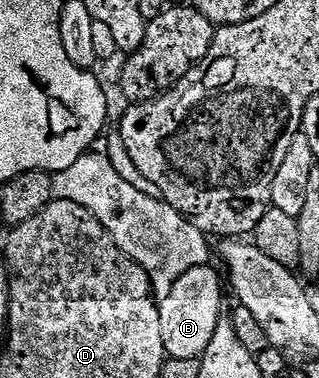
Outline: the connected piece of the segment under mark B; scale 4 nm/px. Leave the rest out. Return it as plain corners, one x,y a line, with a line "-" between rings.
206,265
183,273
183,277
179,277
179,281
175,281
171,293
167,293
167,297
160,300
159,329
163,329
163,345
166,356
170,359
178,359
179,357
201,359
207,345
211,345
211,337
215,337
215,329
223,317
223,311
221,311
221,283
223,287
223,279
222,276
220,279
211,268
212,266

